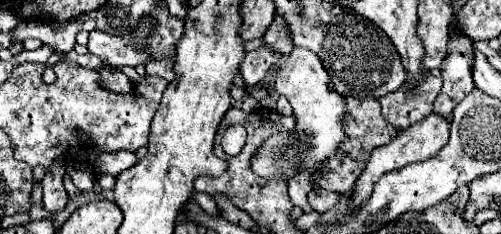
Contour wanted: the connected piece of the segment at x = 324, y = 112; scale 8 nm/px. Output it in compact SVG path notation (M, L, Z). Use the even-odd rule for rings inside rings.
M294 48L290 56L280 64L274 90L288 98L294 110L294 132L282 136L270 136L252 156L252 172L262 178L290 180L298 172L306 172L310 178L318 174L320 164L334 158L342 142L348 138L344 132L346 98L330 86L330 74L322 66L320 58L308 48Z

